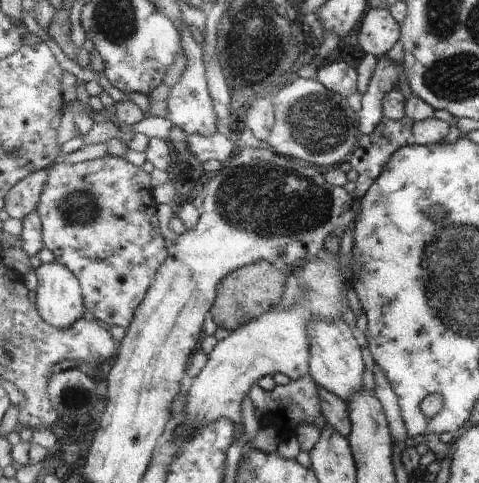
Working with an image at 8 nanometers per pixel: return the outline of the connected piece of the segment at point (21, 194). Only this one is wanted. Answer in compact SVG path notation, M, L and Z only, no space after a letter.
M43 170L19 182L4 199L4 209L9 217L23 221L36 211L47 180L47 172Z

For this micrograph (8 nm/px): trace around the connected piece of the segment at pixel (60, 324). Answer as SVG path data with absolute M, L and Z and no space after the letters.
M56 262L42 264L37 270L38 288L36 289L36 306L39 315L57 329L70 329L76 321L83 319L86 306L82 294L82 284L73 272Z

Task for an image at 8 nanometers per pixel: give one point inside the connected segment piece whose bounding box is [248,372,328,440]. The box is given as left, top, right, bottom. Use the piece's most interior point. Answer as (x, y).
(285, 408)

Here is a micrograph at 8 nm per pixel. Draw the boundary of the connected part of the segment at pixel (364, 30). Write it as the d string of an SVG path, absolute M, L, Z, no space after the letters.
M370 8L362 20L363 23L358 33L358 42L361 47L366 53L376 58L386 57L387 52L400 41L402 26L395 21L389 9Z

